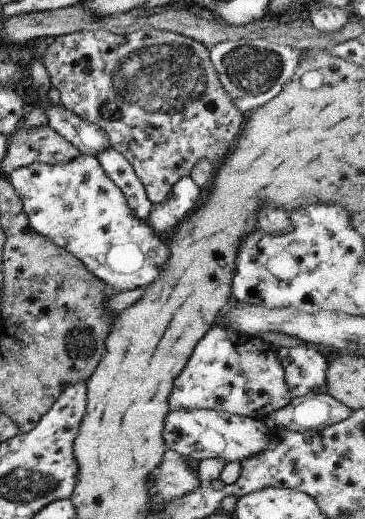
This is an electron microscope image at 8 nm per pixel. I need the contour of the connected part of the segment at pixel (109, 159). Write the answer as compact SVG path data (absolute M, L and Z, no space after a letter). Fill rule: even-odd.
M113 148L97 158L107 176L122 190L133 214L147 222L154 204L148 199L143 183L128 160Z

